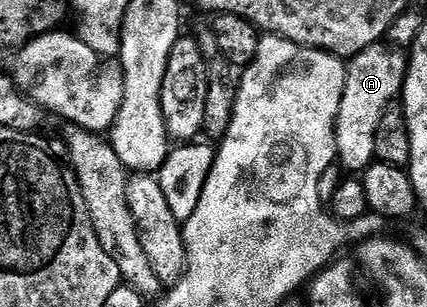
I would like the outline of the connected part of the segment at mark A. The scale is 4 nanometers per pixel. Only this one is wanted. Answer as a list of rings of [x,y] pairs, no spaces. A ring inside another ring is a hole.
[[[379,43],[360,51],[360,55],[349,58],[344,79],[344,95],[340,99],[340,111],[336,115],[336,161],[347,169],[347,174],[361,175],[376,158],[376,135],[380,123],[386,114],[386,108],[399,100],[402,84],[406,82],[406,67],[408,57],[401,49],[395,49],[386,43]]]

